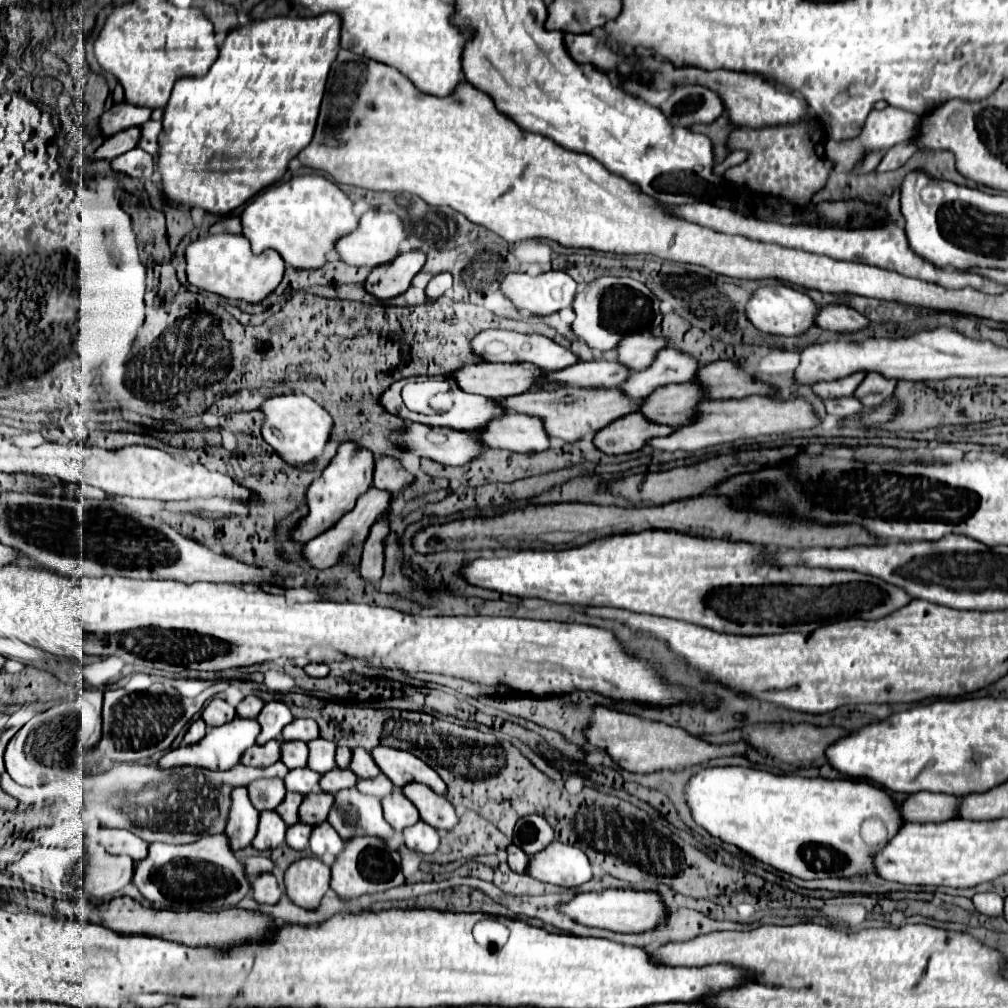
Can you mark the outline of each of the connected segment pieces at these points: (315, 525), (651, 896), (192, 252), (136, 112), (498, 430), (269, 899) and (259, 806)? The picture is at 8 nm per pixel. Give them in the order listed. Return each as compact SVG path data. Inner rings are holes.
M343 443L337 449L337 455L325 467L323 475L315 479L307 491L307 505L309 515L301 521L301 525L291 533L293 539L307 543L315 535L321 535L329 527L333 527L345 513L349 513L357 499L371 487L373 481L373 453L365 451L365 447L357 447L357 443Z
M605 889L599 893L579 893L573 901L561 905L561 911L577 923L609 929L615 933L651 931L653 927L665 925L669 915L667 905L657 891L639 891L639 889Z
M205 235L187 247L185 257L187 279L191 285L227 299L241 299L247 303L259 303L271 295L285 273L285 261L277 251L265 249L261 255L253 255L249 241L243 235Z
M121 101L99 117L99 129L103 137L111 137L129 127L141 127L149 119L151 119L151 109L135 107L127 101Z
M505 413L497 419L489 419L489 423L485 423L475 435L491 449L507 449L515 453L537 453L549 449L549 437L541 419L519 413Z
M265 873L265 875L259 875L255 881L253 881L253 899L257 903L277 903L281 897L281 891L277 887L277 881L271 873Z
M257 779L247 787L249 799L257 811L275 809L285 797L285 785L281 779Z

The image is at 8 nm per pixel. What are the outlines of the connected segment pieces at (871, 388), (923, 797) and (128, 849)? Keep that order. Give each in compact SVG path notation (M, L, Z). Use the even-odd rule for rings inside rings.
M867 373L861 387L857 387L857 391L853 393L853 397L861 399L861 405L865 409L869 409L869 407L873 409L891 397L895 385L897 385L897 381L885 379L879 373Z
M921 791L911 795L905 803L899 805L905 821L913 823L941 823L955 819L957 797L945 793Z
M101 829L97 833L97 841L111 855L129 855L135 861L147 857L147 847L149 845L141 837L133 835L127 829Z

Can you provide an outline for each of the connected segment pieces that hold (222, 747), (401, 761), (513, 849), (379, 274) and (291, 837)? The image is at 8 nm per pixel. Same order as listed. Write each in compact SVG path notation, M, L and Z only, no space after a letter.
M235 717L233 721L229 723L223 723L219 727L213 727L207 731L207 735L193 743L193 745L181 745L177 749L171 749L169 753L165 753L157 767L161 769L169 769L169 767L177 767L177 765L191 765L191 767L205 767L205 769L217 769L217 771L223 771L223 769L229 769L233 765L239 763L241 755L245 749L249 749L251 745L255 745L255 739L259 735L261 727L255 719L243 719L243 717Z
M375 747L371 755L377 767L381 769L381 773L385 773L395 787L403 787L407 783L417 781L417 783L429 785L435 793L445 795L447 785L443 783L443 779L427 763L423 763L409 751L399 751L391 747Z
M509 845L509 847L507 847L507 863L509 863L511 871L515 871L515 873L525 873L527 861L529 861L529 857L527 857L517 845Z
M401 253L393 263L375 267L365 281L365 291L377 299L393 299L405 293L411 285L411 279L419 273L425 263L425 253Z
M295 823L293 827L289 827L285 841L287 841L287 845L289 845L291 849L301 851L303 847L309 845L309 835L311 835L311 827L309 827L309 825L305 825L305 823Z

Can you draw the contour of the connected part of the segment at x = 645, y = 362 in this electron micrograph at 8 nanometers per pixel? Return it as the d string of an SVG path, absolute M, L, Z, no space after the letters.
M637 333L621 339L615 349L615 361L621 361L631 371L643 371L653 363L653 357L659 349L663 349L667 339L653 337L651 333Z

